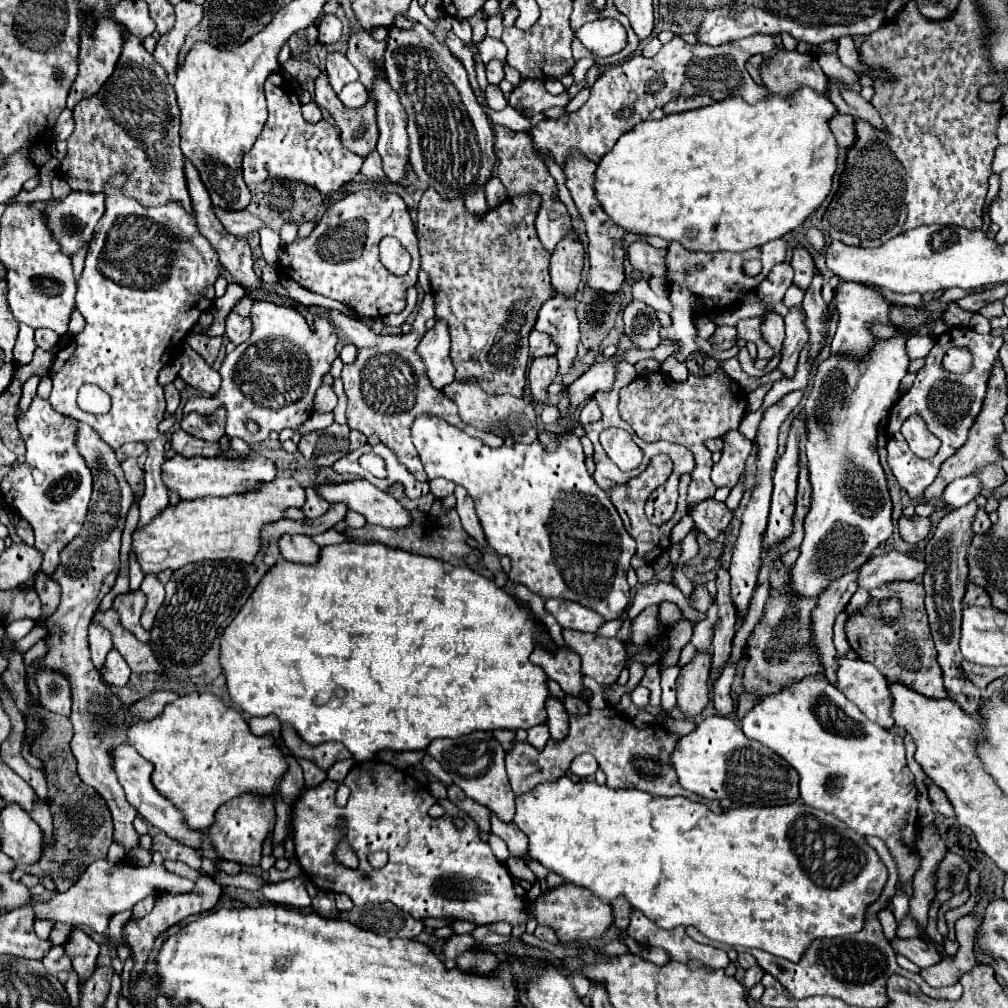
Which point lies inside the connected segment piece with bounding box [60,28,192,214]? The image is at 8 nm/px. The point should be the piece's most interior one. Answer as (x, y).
(133, 123)

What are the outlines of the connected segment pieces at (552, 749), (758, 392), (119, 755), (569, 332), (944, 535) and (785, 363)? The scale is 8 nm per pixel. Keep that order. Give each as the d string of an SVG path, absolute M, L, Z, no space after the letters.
M606 706L602 710L590 708L590 712L584 716L570 714L568 722L570 722L568 736L558 742L550 738L542 752L532 748L532 744L528 742L514 740L512 748L506 752L506 772L514 794L524 794L532 790L536 784L564 776L576 756L590 752L600 764L600 768L606 772L608 788L638 788L652 796L686 796L700 804L708 804L708 808L716 814L720 812L718 800L706 800L698 794L684 790L678 784L678 778L670 764L670 752L674 750L678 736L666 732L660 724L638 730L628 718L622 718L612 706Z
M772 382L766 383L764 385L759 386L749 394L747 394L746 399L748 400L747 402L748 412L755 412L762 406L764 396L772 388L772 384L773 384Z
M124 744L124 746L116 746L116 750L112 750L112 768L116 770L116 776L120 778L120 784L126 792L126 798L128 802L138 810L138 814L150 822L152 826L164 830L170 838L186 844L186 846L192 846L192 848L200 848L200 832L196 830L190 830L188 826L184 826L184 818L182 814L174 808L172 802L168 802L166 798L162 798L158 794L158 790L152 786L150 782L150 774L152 774L152 764L148 760L144 760L136 750L132 750L130 744Z
M554 296L542 304L536 324L536 330L542 330L552 336L558 346L558 376L564 376L568 368L574 366L578 358L578 318L576 318L576 300Z
M976 500L968 502L962 508L950 510L936 526L932 538L926 544L926 572L922 578L922 584L926 588L926 612L930 618L930 632L938 650L938 664L944 672L944 688L948 692L948 698L962 706L966 714L976 714L980 706L982 692L964 678L964 672L960 670L962 654L958 648L960 640L960 622L962 622L962 598L966 592L966 578L968 578L968 564L966 564L966 552L968 544L972 544L974 532L972 532L972 518L976 516L978 504Z
M790 310L788 316L784 318L786 322L786 340L782 346L782 358L776 370L780 370L784 374L784 378L792 378L796 364L798 364L798 356L802 346L808 342L808 330L804 326L804 312L802 310Z

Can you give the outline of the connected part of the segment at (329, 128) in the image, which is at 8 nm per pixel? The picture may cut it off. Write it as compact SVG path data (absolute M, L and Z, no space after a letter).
M272 74L266 80L266 102L270 106L270 116L264 124L262 134L256 138L254 146L244 154L242 168L244 182L248 186L262 184L276 176L300 180L326 196L338 192L346 182L350 182L360 172L364 158L342 146L340 136L330 122L320 120L312 124L302 118L298 94L290 86L290 80L282 78L280 74Z

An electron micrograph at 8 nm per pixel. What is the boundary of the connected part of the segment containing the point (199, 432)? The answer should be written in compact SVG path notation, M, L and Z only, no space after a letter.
M220 406L210 416L202 414L186 414L180 422L182 430L208 442L218 442L226 430L226 410Z

